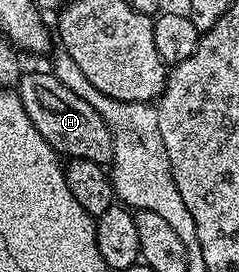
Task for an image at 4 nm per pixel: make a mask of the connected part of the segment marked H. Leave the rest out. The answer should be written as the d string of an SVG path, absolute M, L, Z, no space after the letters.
M24 72L17 84L17 94L35 125L50 146L59 155L69 159L83 158L108 166L114 157L114 137L110 127L89 103L88 98L79 97L51 73Z

